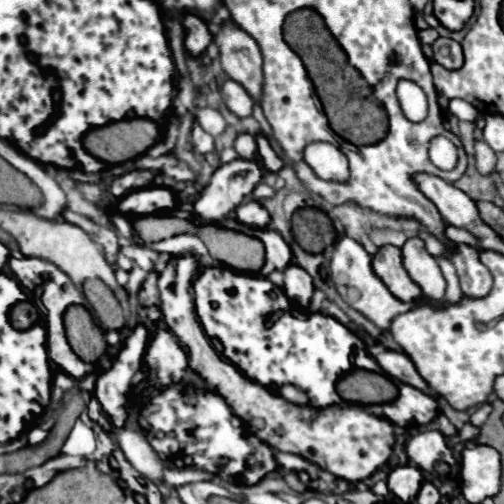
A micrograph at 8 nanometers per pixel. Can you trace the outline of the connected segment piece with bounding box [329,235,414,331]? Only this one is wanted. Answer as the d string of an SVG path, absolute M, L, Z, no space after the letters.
M340 237L336 241L336 249L329 263L329 276L336 285L338 293L342 295L342 299L356 311L360 311L366 319L370 319L378 329L388 331L390 323L394 319L394 315L406 313L408 309L414 307L414 303L402 303L400 299L396 299L388 287L374 275L372 265L370 265L370 255L364 251L364 247L350 239L350 237Z

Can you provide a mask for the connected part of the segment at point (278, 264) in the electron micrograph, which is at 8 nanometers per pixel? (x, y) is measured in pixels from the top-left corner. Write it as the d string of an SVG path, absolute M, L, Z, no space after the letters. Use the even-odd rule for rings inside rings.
M256 229L256 231L250 231L250 235L254 235L256 239L264 241L264 265L260 269L260 275L268 277L272 271L284 271L290 261L292 261L292 253L290 253L290 247L286 245L286 241L282 239L282 235L274 229Z

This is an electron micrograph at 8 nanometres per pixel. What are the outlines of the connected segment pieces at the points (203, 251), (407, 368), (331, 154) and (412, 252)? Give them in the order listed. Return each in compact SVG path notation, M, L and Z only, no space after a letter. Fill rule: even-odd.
M180 233L180 235L172 235L168 239L162 239L158 243L150 243L150 249L158 251L158 253L170 253L170 255L182 255L182 253L198 253L202 259L204 267L214 265L212 257L208 255L206 245L202 243L200 237L192 235L192 233Z
M382 351L382 353L372 353L372 357L376 359L378 367L392 379L398 379L406 385L412 385L420 391L428 391L426 383L422 381L422 377L418 377L414 365L410 365L410 357L406 357L404 353L396 353L396 351Z
M310 143L302 153L304 163L324 181L348 181L348 161L344 153L332 143Z
M418 235L408 237L402 245L402 265L428 299L440 301L444 297L446 281L442 277L442 271Z

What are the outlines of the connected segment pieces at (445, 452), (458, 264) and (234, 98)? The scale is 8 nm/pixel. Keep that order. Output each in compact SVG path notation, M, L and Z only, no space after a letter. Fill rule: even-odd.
M438 431L416 433L406 441L406 455L412 465L422 469L424 473L432 473L432 467L438 461L444 461L450 469L458 471L458 465L452 457L452 451L446 445L446 437Z
M458 245L452 263L458 271L462 293L468 297L484 297L492 289L492 273L478 261L478 249Z
M232 79L224 81L224 85L222 85L222 99L224 99L226 107L232 113L236 113L238 117L248 117L252 113L252 105L254 105L252 97L246 93L246 89L240 83L236 83Z

